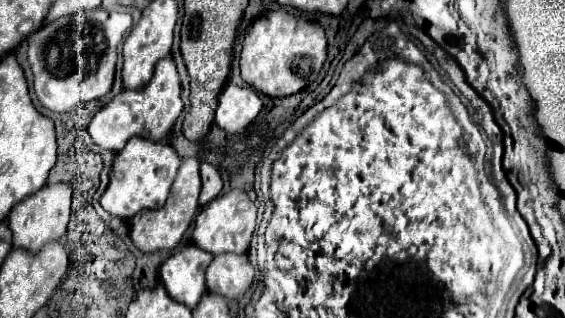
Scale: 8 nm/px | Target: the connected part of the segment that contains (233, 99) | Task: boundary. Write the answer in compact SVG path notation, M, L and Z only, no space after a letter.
M230 82L230 84L226 84L226 88L220 94L220 104L216 108L216 124L226 132L238 132L238 130L246 128L258 116L260 110L262 110L262 100L254 92L254 88L250 88L250 86L240 88Z

